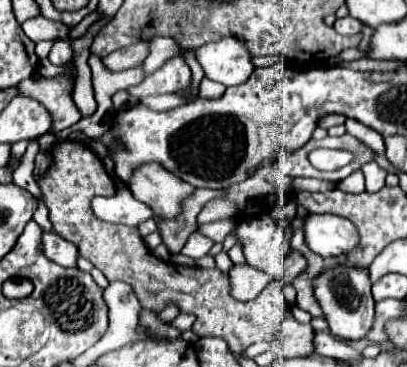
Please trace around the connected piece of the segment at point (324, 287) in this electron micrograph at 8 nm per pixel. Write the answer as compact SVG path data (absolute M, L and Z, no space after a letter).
M330 268L324 274L320 274L314 280L314 296L318 298L324 314L326 314L326 322L330 326L330 332L342 340L362 340L366 338L366 334L372 330L374 324L374 298L370 294L370 280L368 280L368 270L366 268Z

